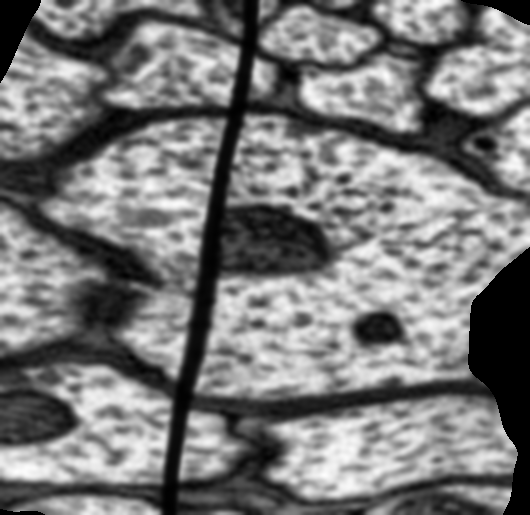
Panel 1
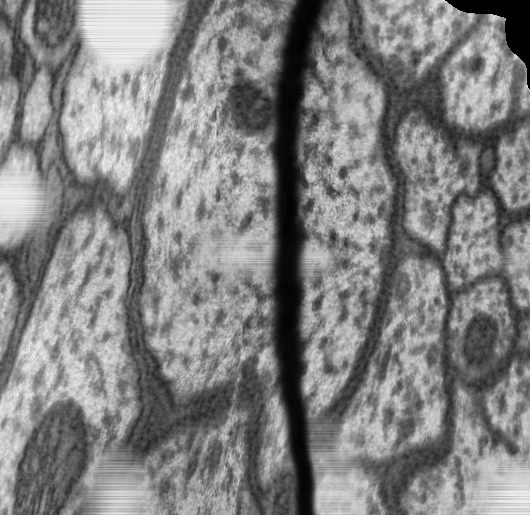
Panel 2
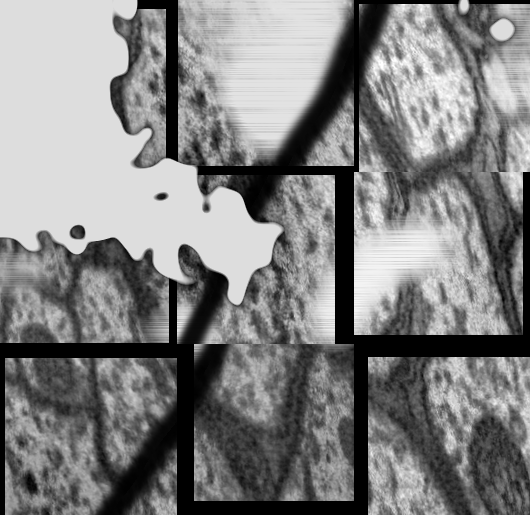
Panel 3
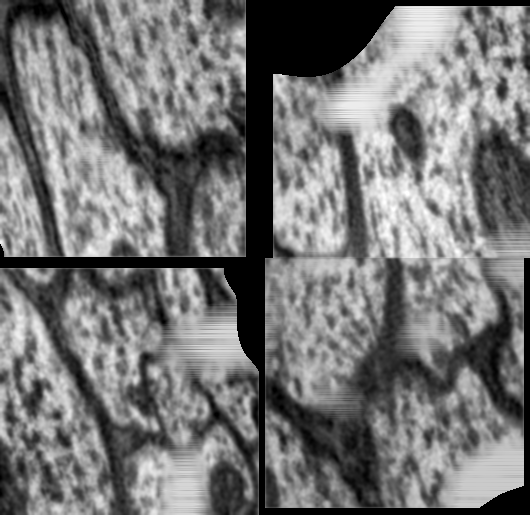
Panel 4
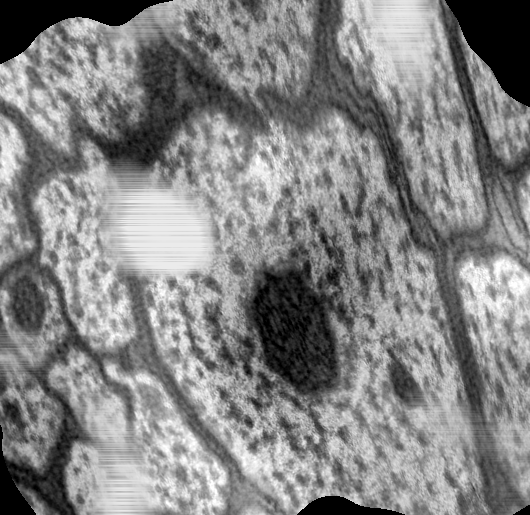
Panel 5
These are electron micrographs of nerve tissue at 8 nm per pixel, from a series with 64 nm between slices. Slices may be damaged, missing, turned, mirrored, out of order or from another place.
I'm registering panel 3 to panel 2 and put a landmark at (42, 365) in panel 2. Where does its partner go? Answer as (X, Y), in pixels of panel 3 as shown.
(506, 379)

